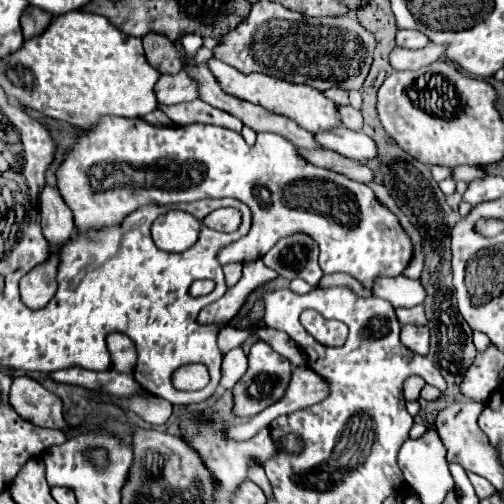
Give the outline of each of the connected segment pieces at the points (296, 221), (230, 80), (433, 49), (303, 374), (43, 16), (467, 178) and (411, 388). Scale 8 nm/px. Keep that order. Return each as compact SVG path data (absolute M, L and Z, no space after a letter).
M106 116L100 120L98 128L96 130L86 130L80 140L74 144L74 148L68 152L66 160L62 162L62 166L58 168L58 186L60 186L60 192L62 192L62 198L64 202L68 204L68 208L72 210L74 214L74 224L76 224L76 230L80 234L86 234L90 230L98 232L102 228L108 228L108 226L118 226L122 224L122 220L138 210L140 206L146 206L146 204L178 204L178 202L194 202L194 200L202 200L202 198L224 198L224 196L232 196L232 198L238 198L242 200L250 212L252 212L252 226L248 230L248 234L228 246L222 248L222 252L218 252L218 262L220 264L230 264L230 262L252 262L252 260L258 260L262 258L280 238L286 238L286 236L292 236L292 234L308 234L310 238L314 238L314 242L318 244L320 248L320 268L324 274L334 274L334 272L344 272L348 276L354 276L366 290L372 292L372 286L374 286L374 280L380 278L380 276L400 276L410 260L412 260L412 240L410 236L406 234L406 230L400 226L396 214L392 214L372 192L370 186L366 184L360 184L360 182L354 182L338 172L330 172L326 168L318 168L310 162L306 162L294 144L290 144L290 140L286 140L284 136L278 136L278 134L258 134L258 140L254 146L248 146L246 140L242 138L240 132L234 132L234 130L228 130L228 128L218 128L218 126L204 126L204 124L190 124L190 126L172 126L172 128L156 128L156 126L150 126L148 122L144 122L142 118L118 118L118 116Z
M212 58L208 62L208 66L210 66L212 74L216 76L216 80L220 82L220 86L226 94L232 94L240 100L264 106L270 112L288 116L288 118L296 120L302 128L306 128L314 134L316 132L328 132L330 128L342 126L342 122L338 118L338 104L328 100L320 90L314 90L306 84L292 84L292 82L286 82L286 80L278 80L278 78L266 76L266 74L242 74L236 68L220 62L218 58Z
M428 44L426 48L420 50L394 48L390 54L390 64L394 70L418 70L442 60L444 52L446 52L444 44Z
M308 366L294 368L294 374L292 374L292 380L290 380L290 386L284 394L284 398L280 402L272 404L270 408L262 410L254 418L250 418L246 424L232 426L226 436L234 438L234 440L248 440L254 436L254 432L268 426L274 418L302 410L302 408L310 408L310 406L322 402L328 394L330 394L330 390L328 390L326 380L322 380L314 370L310 370Z
M28 6L28 10L24 12L22 16L22 30L24 30L24 38L34 38L34 36L40 36L48 24L50 24L52 16L40 8L34 8L34 6Z
M458 166L454 168L454 180L464 180L464 182L472 182L476 178L484 178L488 176L488 172L482 166Z
M412 376L404 382L404 396L406 400L418 400L420 398L420 388L424 386L424 380L420 376Z

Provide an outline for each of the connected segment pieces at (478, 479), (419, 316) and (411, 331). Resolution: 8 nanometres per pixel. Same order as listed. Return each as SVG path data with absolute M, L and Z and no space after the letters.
M468 472L468 478L470 478L470 482L472 482L474 490L476 490L476 496L478 496L480 500L482 500L482 498L488 498L488 496L492 496L492 494L496 492L496 488L494 488L488 480L484 480L482 476Z
M416 306L416 308L398 308L398 310L396 310L396 316L398 316L400 324L428 324L424 306Z
M402 326L400 340L404 346L408 346L412 352L426 356L430 350L430 330L428 326Z

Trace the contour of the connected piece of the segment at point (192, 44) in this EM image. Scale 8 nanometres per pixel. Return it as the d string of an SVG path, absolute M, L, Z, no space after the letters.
M185 34L180 39L180 43L186 56L194 56L194 52L198 52L198 48L204 44L204 42L202 42L202 38L200 38L200 36L196 36L196 34Z

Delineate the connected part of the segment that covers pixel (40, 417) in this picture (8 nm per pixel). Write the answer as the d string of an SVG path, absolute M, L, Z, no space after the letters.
M18 376L12 380L10 404L22 418L30 420L32 424L54 430L70 430L62 418L62 398L48 392L34 378Z

